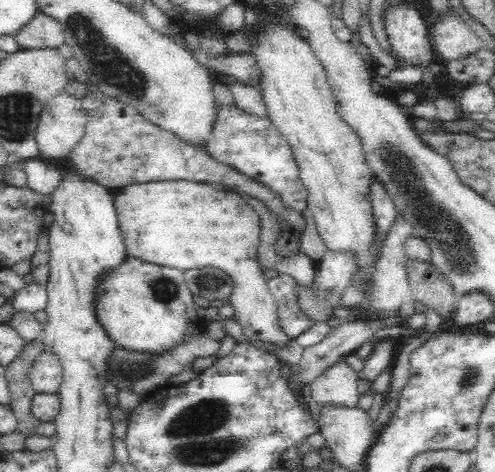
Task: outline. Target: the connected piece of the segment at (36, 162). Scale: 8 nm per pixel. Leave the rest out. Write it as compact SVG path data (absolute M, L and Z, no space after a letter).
M41 156L23 158L18 164L25 172L26 186L37 193L47 196L58 182L58 170L47 158Z

